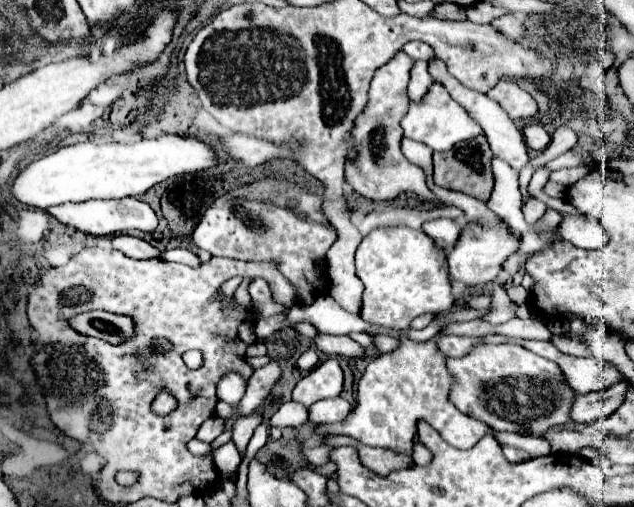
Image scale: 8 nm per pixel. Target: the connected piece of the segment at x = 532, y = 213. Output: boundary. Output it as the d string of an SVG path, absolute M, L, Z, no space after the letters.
M529 198L529 200L525 202L525 206L523 206L523 214L525 214L525 220L527 220L529 224L537 222L537 220L543 216L545 210L547 210L545 202L541 202L541 200L537 200L537 198Z

